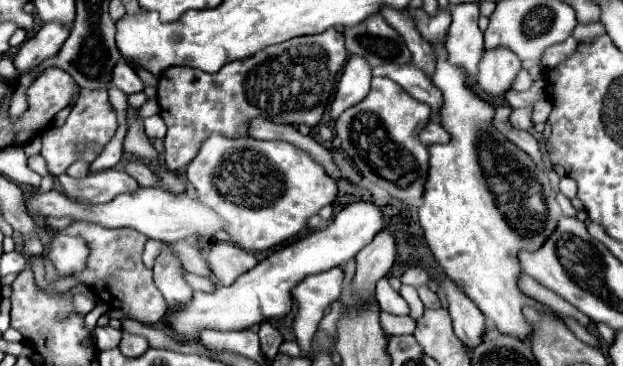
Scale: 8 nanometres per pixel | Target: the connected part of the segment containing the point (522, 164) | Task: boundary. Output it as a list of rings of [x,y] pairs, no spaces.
[[[436,42],[432,44],[432,48],[436,52],[436,68],[430,74],[430,80],[444,96],[444,104],[440,106],[438,114],[440,114],[440,124],[450,134],[450,142],[428,146],[430,168],[424,184],[422,206],[418,208],[420,226],[424,230],[424,238],[436,262],[452,280],[456,280],[462,286],[462,290],[470,296],[470,300],[482,310],[488,324],[496,326],[502,334],[526,340],[532,328],[522,316],[522,306],[534,306],[538,310],[548,310],[548,308],[532,300],[530,296],[524,296],[518,290],[516,286],[520,274],[518,252],[540,248],[556,228],[556,222],[562,216],[562,212],[560,206],[556,204],[556,194],[550,188],[548,174],[538,166],[534,166],[528,154],[524,154],[500,132],[496,132],[496,128],[492,126],[494,106],[482,100],[470,86],[466,86],[464,72],[458,66],[450,66],[444,42]]]

